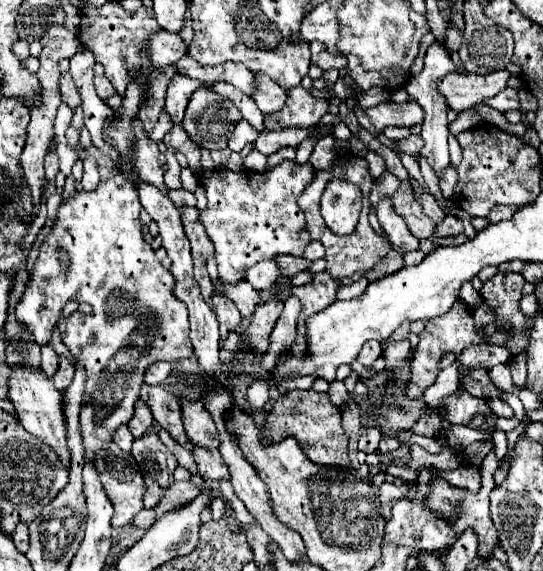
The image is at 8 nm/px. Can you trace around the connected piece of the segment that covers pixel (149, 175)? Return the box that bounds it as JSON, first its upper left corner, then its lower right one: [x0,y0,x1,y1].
[133,120,169,194]

